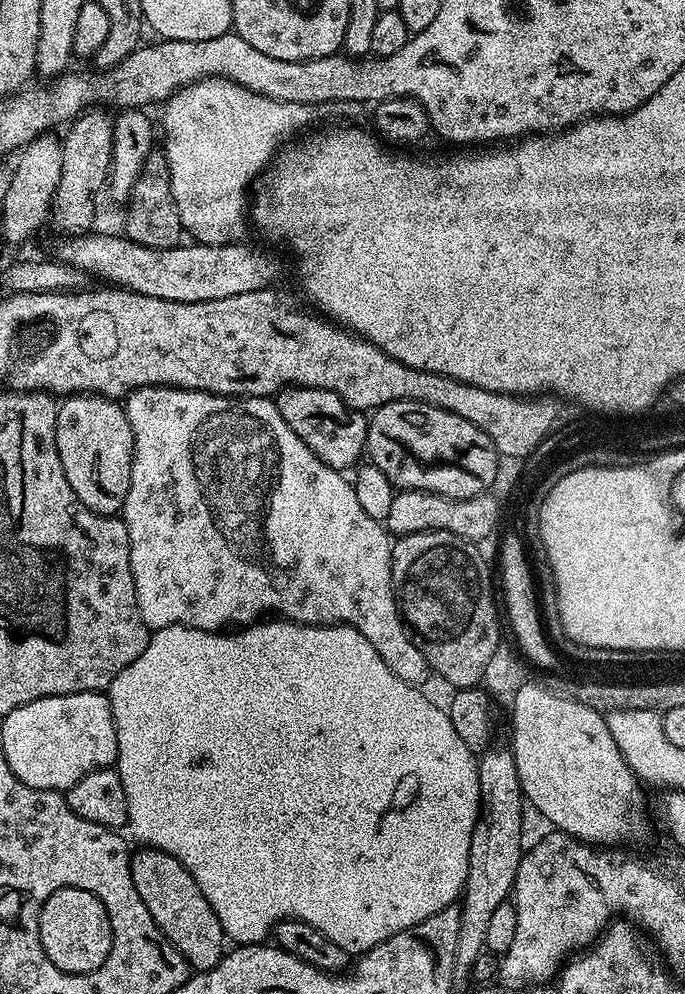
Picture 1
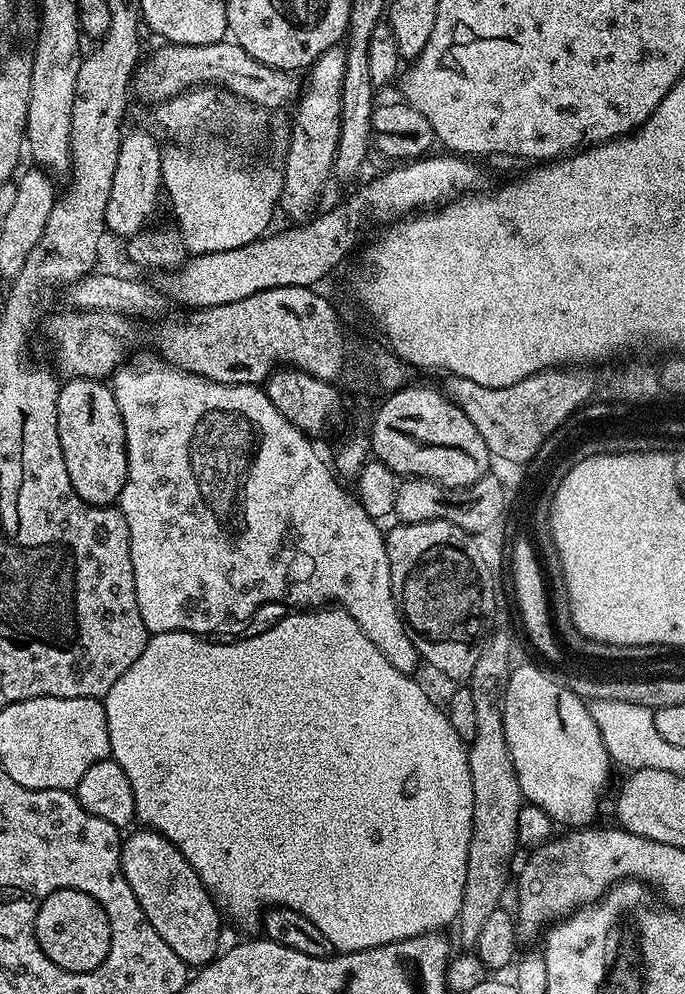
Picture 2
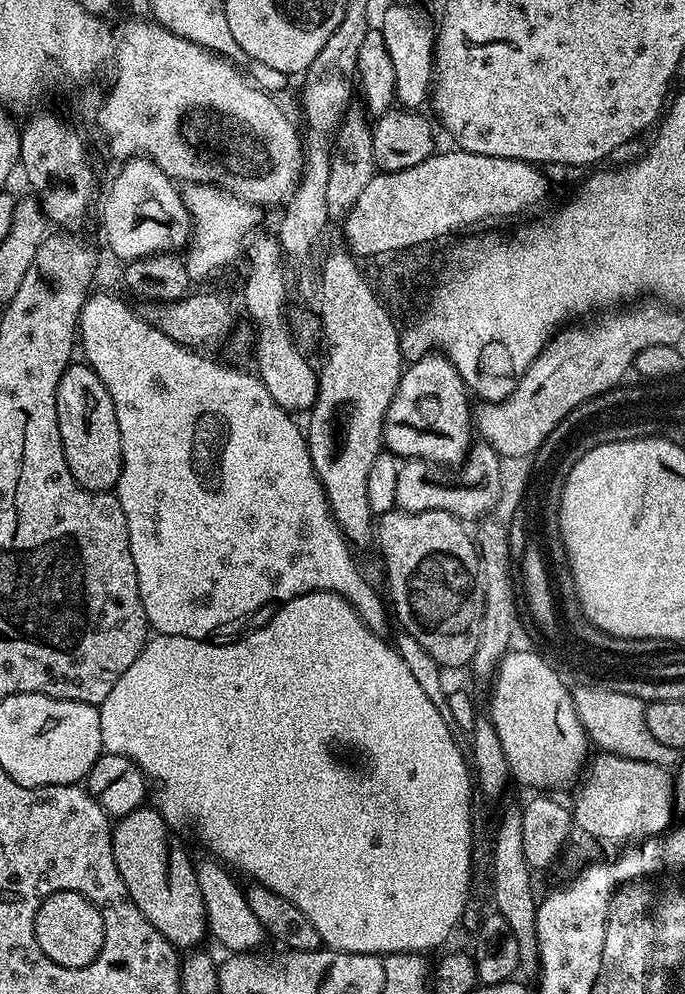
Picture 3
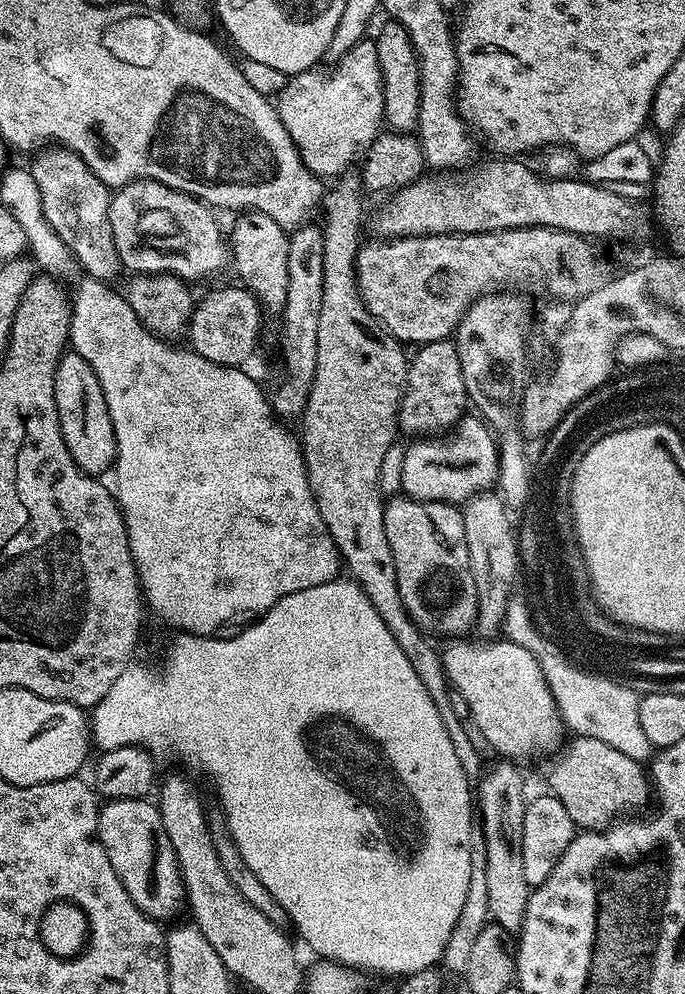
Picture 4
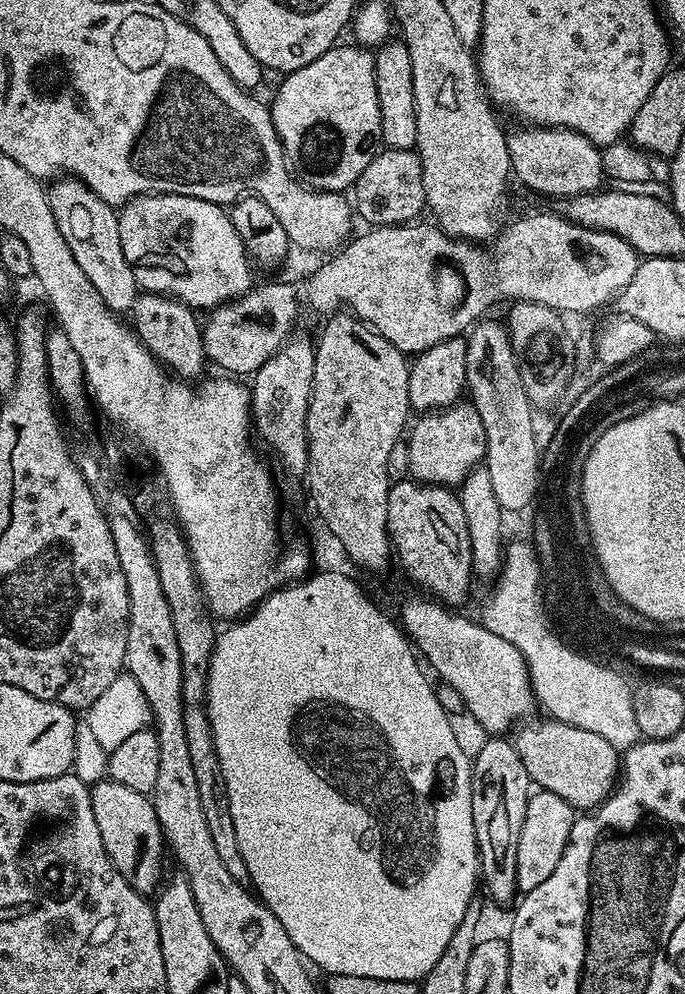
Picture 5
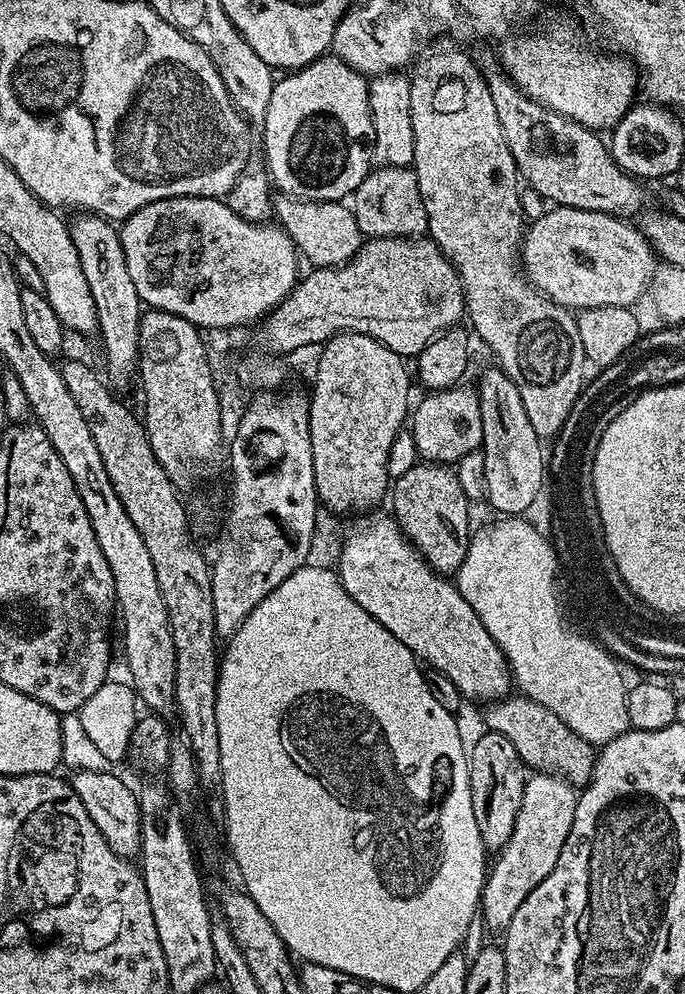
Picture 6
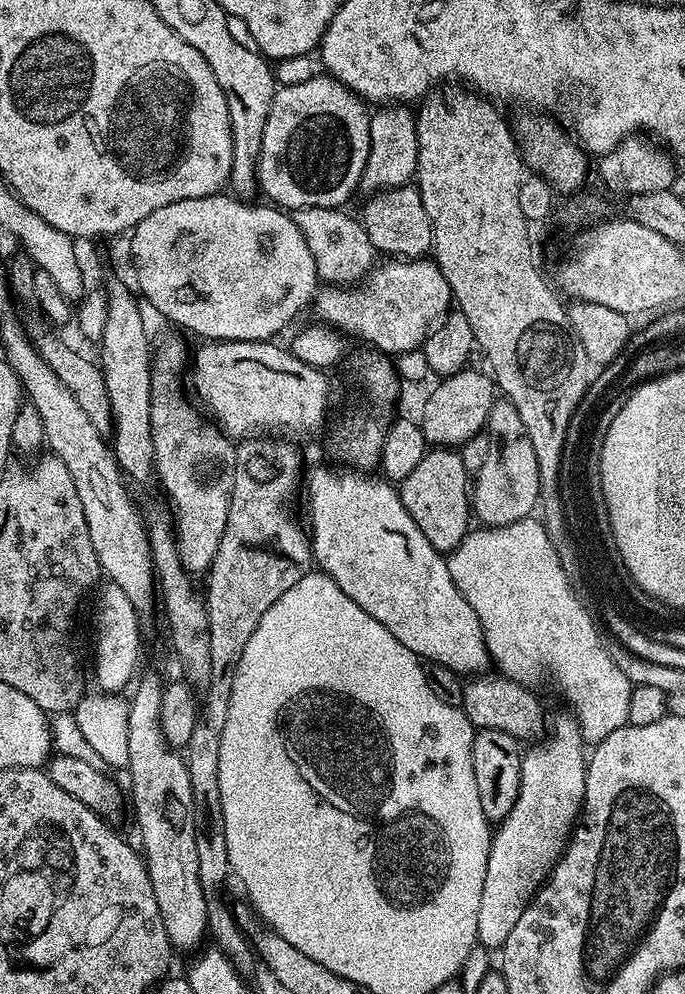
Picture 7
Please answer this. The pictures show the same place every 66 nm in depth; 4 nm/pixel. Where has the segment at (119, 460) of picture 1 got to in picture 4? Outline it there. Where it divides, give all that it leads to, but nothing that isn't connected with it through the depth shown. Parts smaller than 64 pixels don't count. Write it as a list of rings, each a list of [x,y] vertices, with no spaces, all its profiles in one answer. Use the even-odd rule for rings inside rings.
[[[65,351],[58,362],[58,370],[54,374],[54,402],[58,406],[58,422],[62,426],[62,438],[66,442],[66,450],[70,450],[70,458],[85,476],[103,477],[103,472],[113,467],[116,462],[116,435],[114,422],[110,422],[110,410],[106,406],[106,394],[102,394],[102,382],[98,382],[98,374],[76,352]]]

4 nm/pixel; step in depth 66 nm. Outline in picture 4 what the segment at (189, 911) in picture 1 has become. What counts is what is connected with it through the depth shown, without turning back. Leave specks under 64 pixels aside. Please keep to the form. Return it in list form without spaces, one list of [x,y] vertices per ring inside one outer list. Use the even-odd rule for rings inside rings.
[[[145,797],[107,801],[100,808],[97,836],[106,850],[110,866],[126,887],[131,901],[143,913],[157,922],[165,922],[183,909],[184,879],[161,812],[153,801],[150,803]]]

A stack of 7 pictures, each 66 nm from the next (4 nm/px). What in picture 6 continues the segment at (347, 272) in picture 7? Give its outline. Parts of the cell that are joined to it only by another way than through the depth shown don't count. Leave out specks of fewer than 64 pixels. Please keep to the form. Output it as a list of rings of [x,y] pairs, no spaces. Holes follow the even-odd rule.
[[[283,194],[274,200],[274,216],[279,227],[287,232],[301,257],[309,260],[312,268],[334,268],[355,256],[362,237],[356,215],[347,203],[335,200],[297,200]]]

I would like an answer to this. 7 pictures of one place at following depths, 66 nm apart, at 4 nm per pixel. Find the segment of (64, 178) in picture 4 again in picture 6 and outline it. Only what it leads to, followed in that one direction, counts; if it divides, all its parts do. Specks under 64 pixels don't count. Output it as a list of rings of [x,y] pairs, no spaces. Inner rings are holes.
[[[80,214],[77,217],[76,221],[71,221],[70,231],[74,250],[78,250],[82,274],[86,274],[86,286],[90,286],[90,294],[94,298],[98,334],[104,338],[104,354],[118,381],[128,380],[131,376],[133,379],[140,358],[142,305],[126,266],[126,254],[122,250],[117,225],[102,216]]]

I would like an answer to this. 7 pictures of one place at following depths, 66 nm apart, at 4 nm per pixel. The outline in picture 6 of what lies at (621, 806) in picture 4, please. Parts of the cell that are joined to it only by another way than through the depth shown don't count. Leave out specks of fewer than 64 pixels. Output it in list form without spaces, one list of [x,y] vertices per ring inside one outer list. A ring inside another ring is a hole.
[[[509,694],[485,708],[488,709],[484,712],[483,727],[510,738],[514,750],[518,750],[522,762],[529,769],[540,774],[561,776],[573,786],[584,786],[591,780],[592,771],[596,768],[597,749],[586,738],[574,734],[558,714],[523,694]]]

